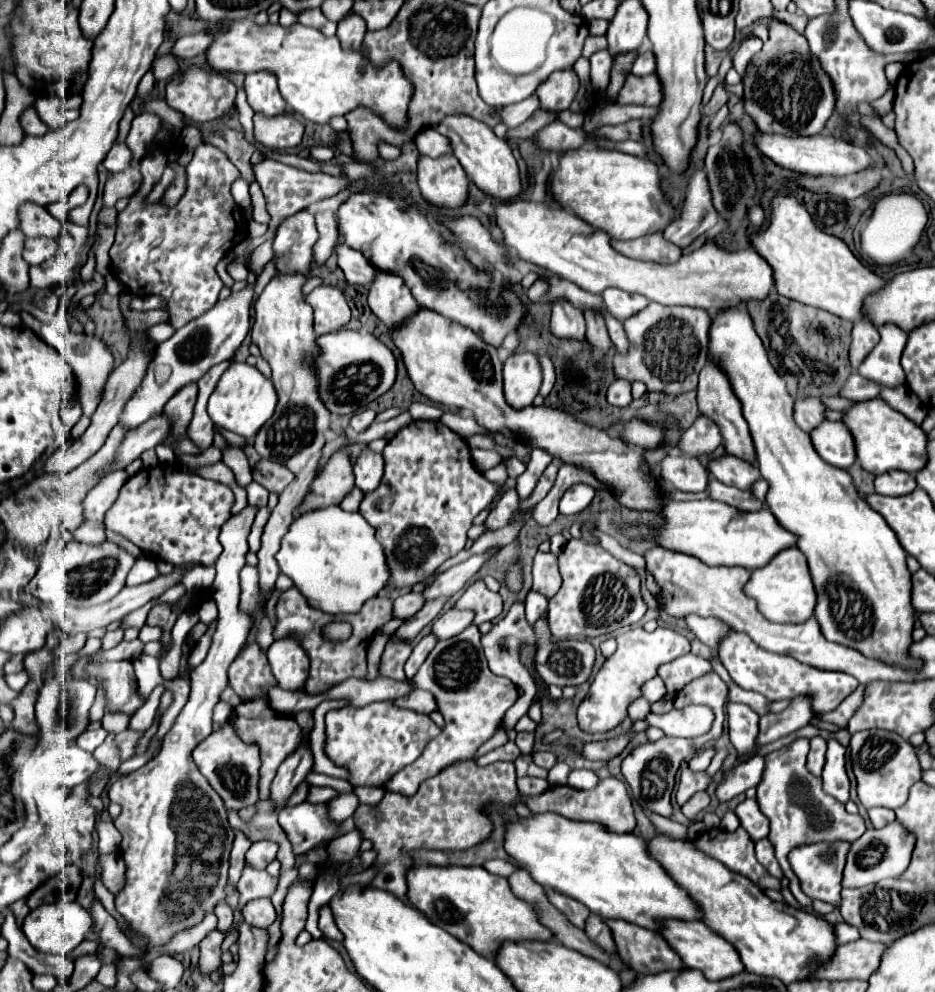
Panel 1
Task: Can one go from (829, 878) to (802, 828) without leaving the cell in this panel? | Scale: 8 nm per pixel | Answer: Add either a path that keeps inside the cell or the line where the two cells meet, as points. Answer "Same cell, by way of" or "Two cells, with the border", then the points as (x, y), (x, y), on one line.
Two cells, with the border (813, 901), (801, 889), (800, 881), (790, 866), (788, 854), (796, 846), (814, 842), (846, 841), (851, 843)

